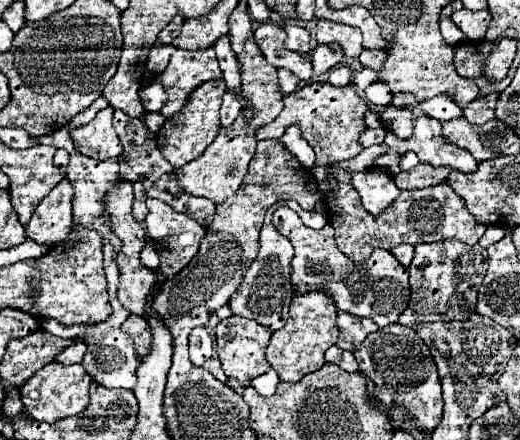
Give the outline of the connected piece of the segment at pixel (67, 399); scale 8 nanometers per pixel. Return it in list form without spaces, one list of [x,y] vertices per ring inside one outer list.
[[[52,362],[48,366],[44,366],[42,370],[38,370],[26,382],[26,386],[20,388],[20,398],[22,398],[22,404],[24,404],[24,412],[32,420],[40,420],[40,422],[48,422],[48,424],[54,424],[62,418],[80,414],[80,412],[86,410],[86,406],[90,402],[90,392],[88,392],[90,384],[92,384],[92,378],[86,374],[82,364],[62,366],[58,362]]]

